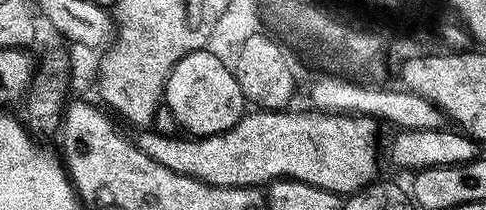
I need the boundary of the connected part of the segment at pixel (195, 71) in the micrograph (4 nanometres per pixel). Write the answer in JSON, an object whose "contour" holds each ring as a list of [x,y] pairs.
{"contour":[[[206,48],[190,52],[174,64],[164,85],[163,101],[173,110],[179,125],[192,136],[226,132],[246,113],[246,99],[233,67]]]}

